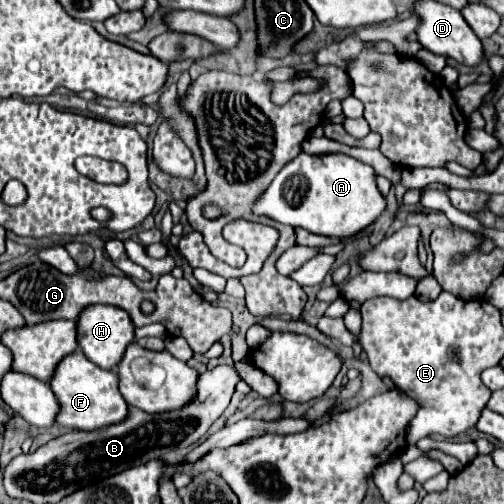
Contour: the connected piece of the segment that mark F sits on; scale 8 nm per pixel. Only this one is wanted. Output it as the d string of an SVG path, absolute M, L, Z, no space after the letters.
M76 350L60 360L48 386L52 388L52 392L60 404L56 422L66 428L72 428L72 430L106 428L108 424L116 424L116 422L124 420L124 416L128 412L128 404L124 402L124 398L118 390L116 372L96 366L94 362L90 362L84 356L82 350Z

